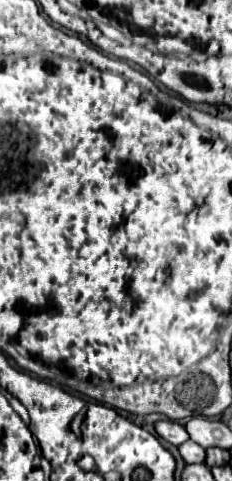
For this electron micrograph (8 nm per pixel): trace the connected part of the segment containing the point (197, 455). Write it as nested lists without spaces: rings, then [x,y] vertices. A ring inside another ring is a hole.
[[[191,440],[185,442],[183,446],[179,446],[179,452],[187,464],[203,464],[205,462],[205,448],[201,448],[199,444],[195,444]]]

